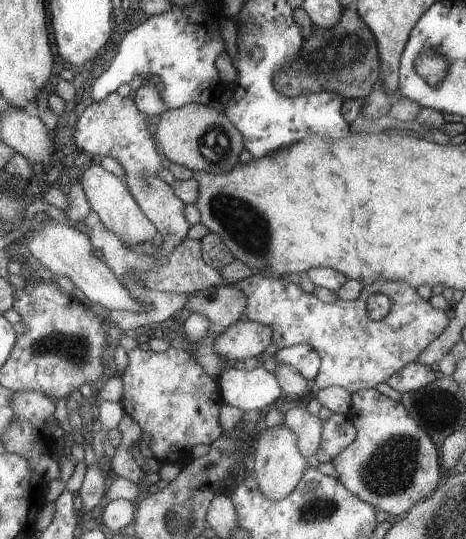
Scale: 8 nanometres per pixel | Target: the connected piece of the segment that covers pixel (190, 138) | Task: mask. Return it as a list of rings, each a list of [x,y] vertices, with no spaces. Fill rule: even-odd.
[[[190,103],[164,111],[156,124],[155,136],[162,153],[171,162],[184,165],[195,173],[206,171],[217,175],[232,171],[239,163],[240,153],[244,149],[244,139],[241,139],[240,131],[237,131],[225,113],[200,103]]]

